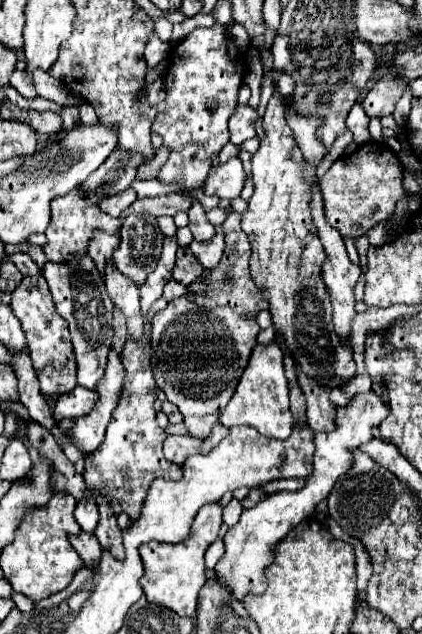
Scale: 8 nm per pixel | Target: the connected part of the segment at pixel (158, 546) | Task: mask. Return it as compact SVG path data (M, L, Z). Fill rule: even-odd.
M207 504L199 510L195 516L195 522L191 526L191 534L185 542L179 544L163 544L163 542L147 542L141 546L141 560L145 566L145 574L141 578L141 588L147 596L147 602L155 606L165 606L173 610L179 616L195 616L197 610L197 596L199 590L205 584L205 550L217 540L219 528L221 528L221 506L219 504Z

